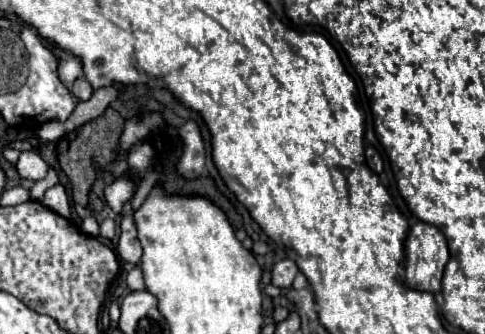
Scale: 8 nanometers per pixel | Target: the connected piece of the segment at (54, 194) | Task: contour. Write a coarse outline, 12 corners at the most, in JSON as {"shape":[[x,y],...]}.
{"shape":[[63,185],[47,189],[43,205],[69,217]]}

